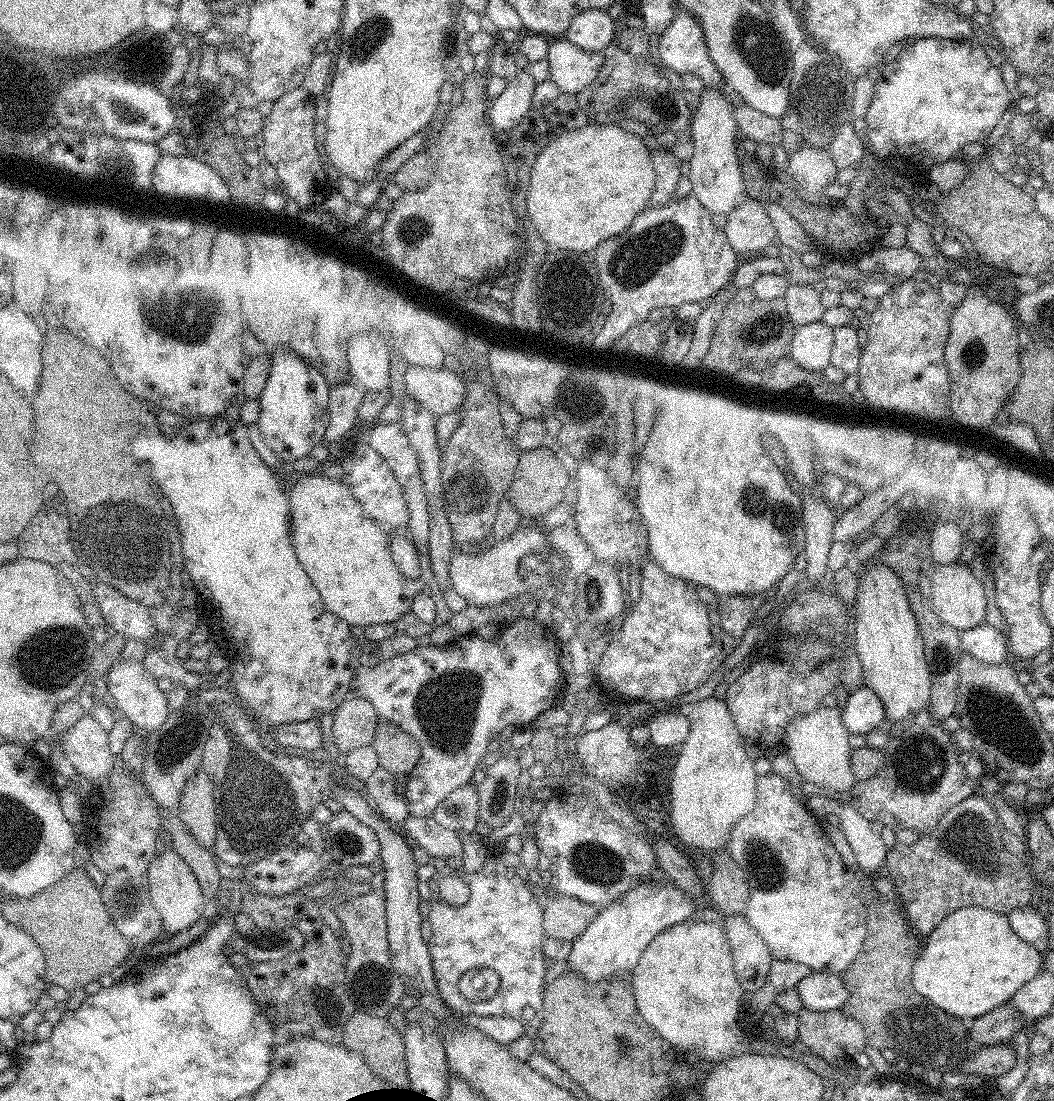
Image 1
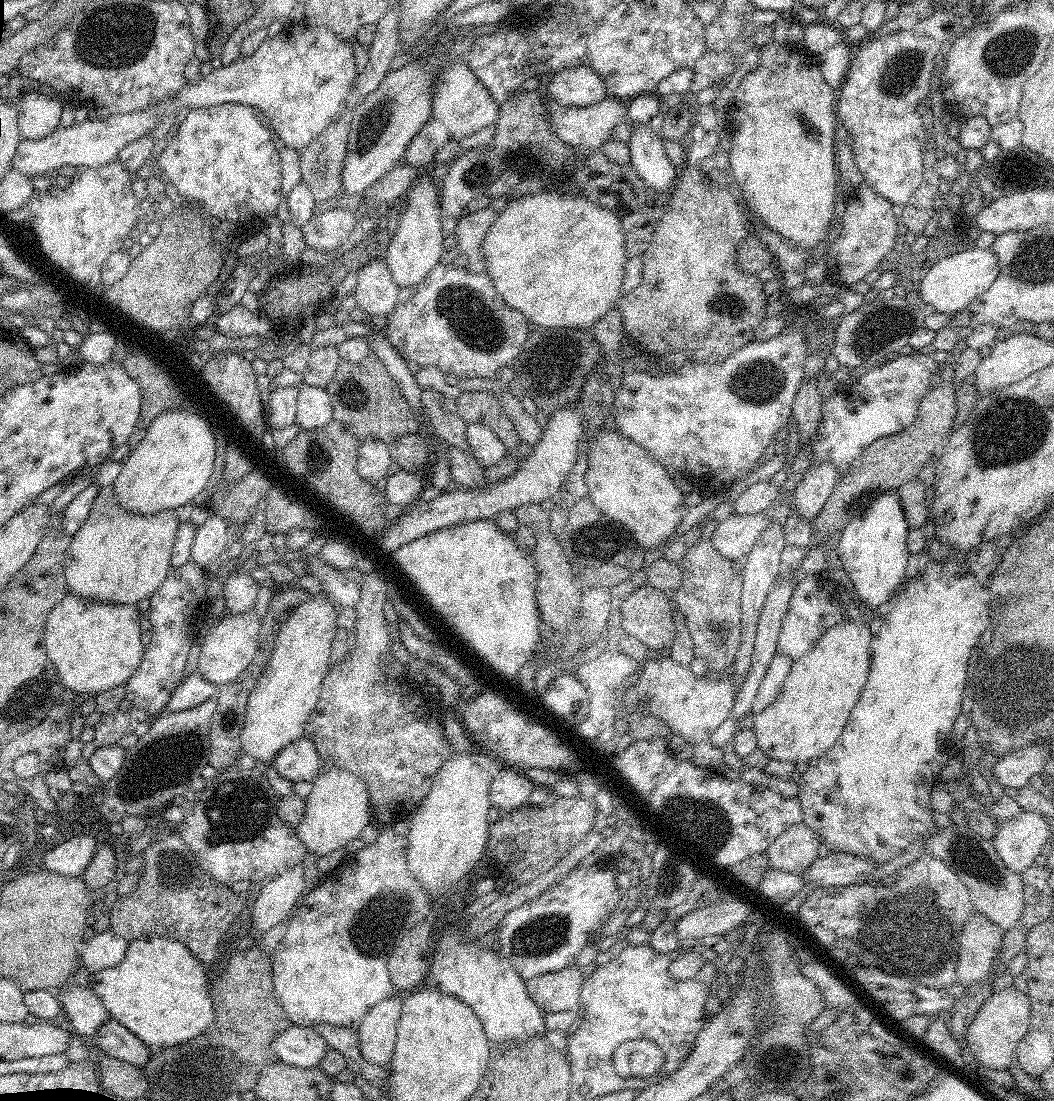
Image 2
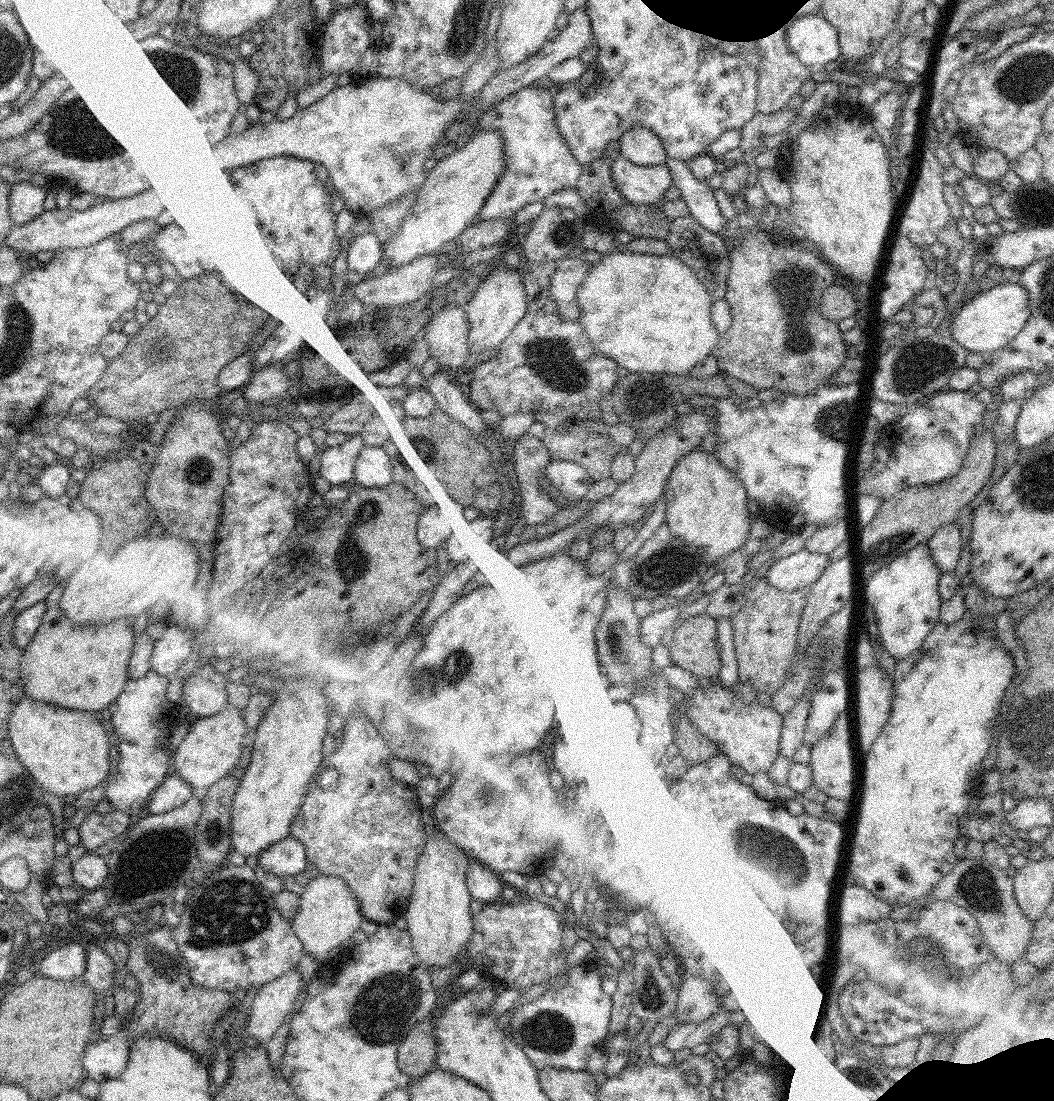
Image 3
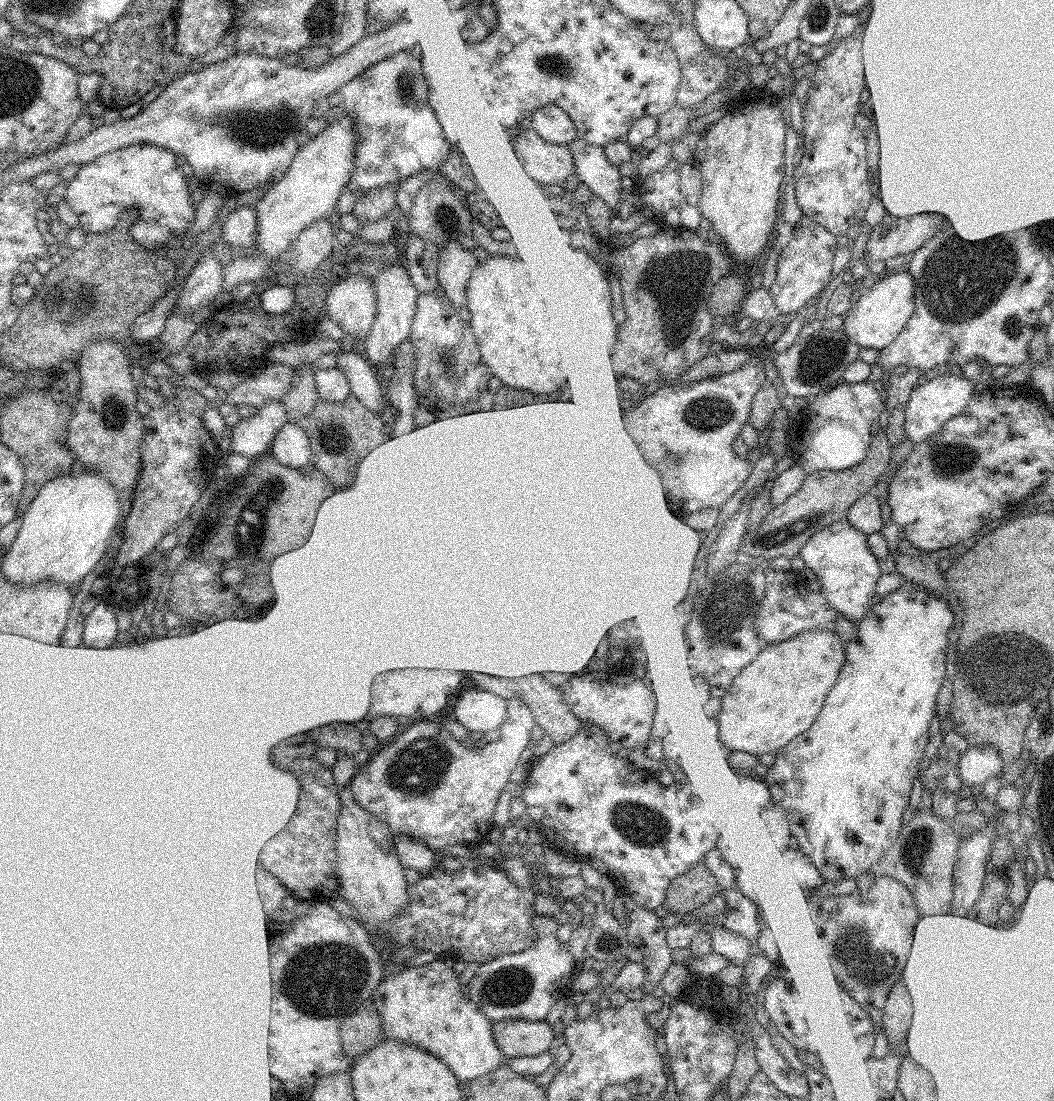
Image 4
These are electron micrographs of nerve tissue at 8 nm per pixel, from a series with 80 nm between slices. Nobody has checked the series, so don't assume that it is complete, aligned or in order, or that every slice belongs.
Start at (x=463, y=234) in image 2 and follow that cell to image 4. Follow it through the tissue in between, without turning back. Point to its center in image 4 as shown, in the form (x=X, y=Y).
(x=455, y=262)

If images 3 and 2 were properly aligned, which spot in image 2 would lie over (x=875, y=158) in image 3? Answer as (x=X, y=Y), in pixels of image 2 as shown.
(x=822, y=111)

